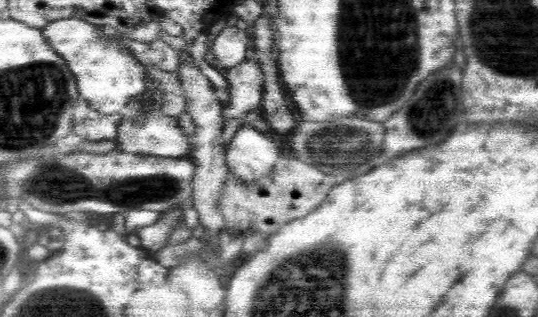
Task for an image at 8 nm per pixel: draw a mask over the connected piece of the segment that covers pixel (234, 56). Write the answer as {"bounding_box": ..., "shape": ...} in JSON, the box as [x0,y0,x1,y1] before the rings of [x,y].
{"bounding_box":[210,26,248,69],"shape":[[[234,26],[226,27],[213,41],[210,49],[218,63],[229,69],[245,60],[248,36],[245,30]]]}

